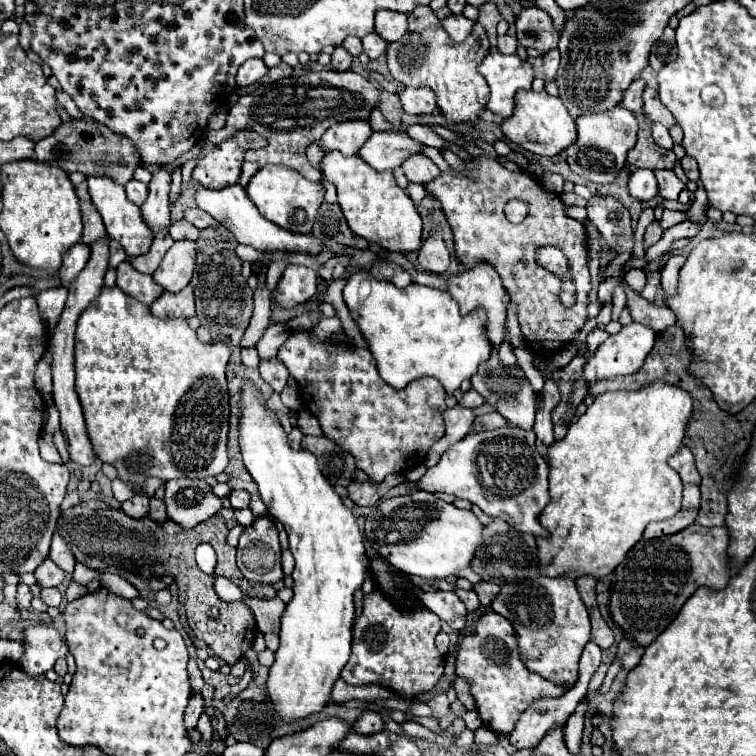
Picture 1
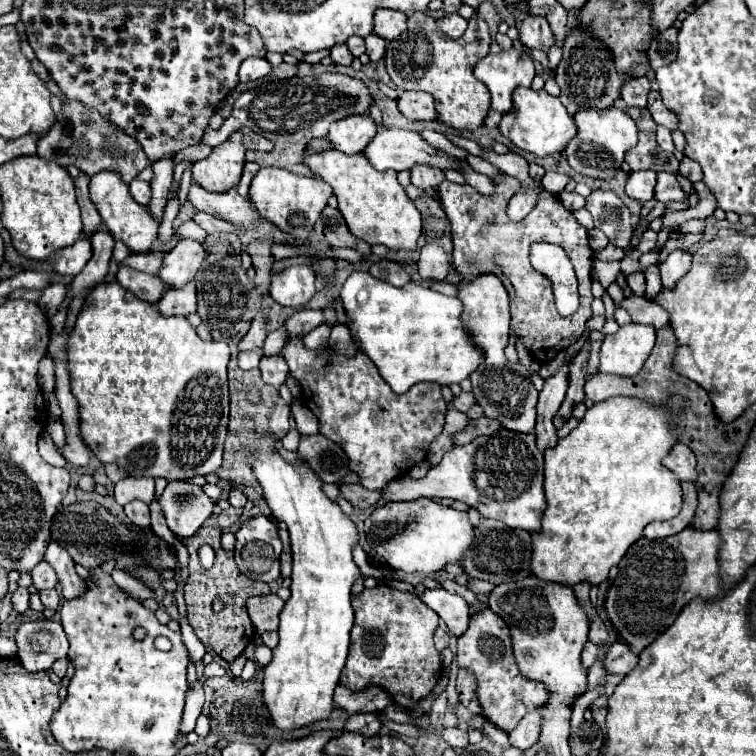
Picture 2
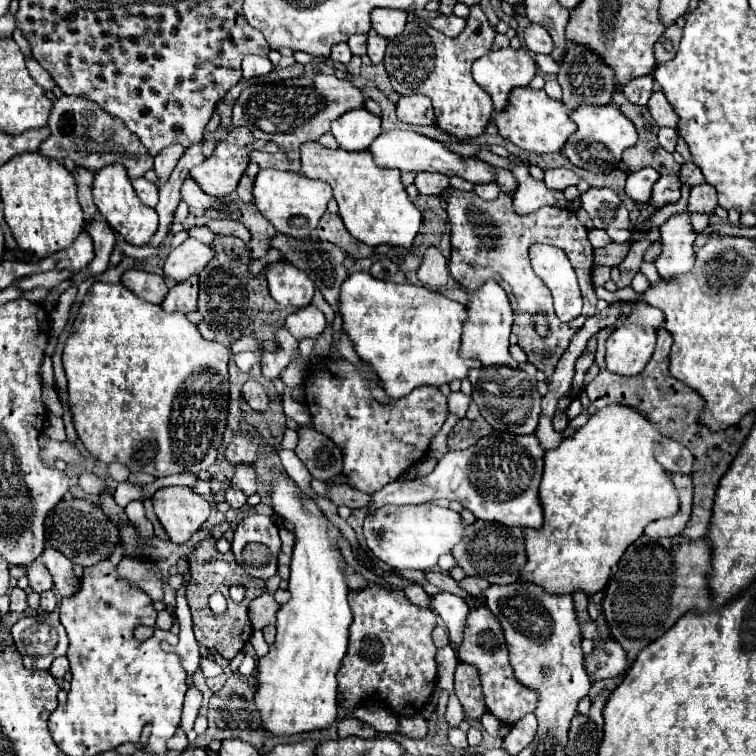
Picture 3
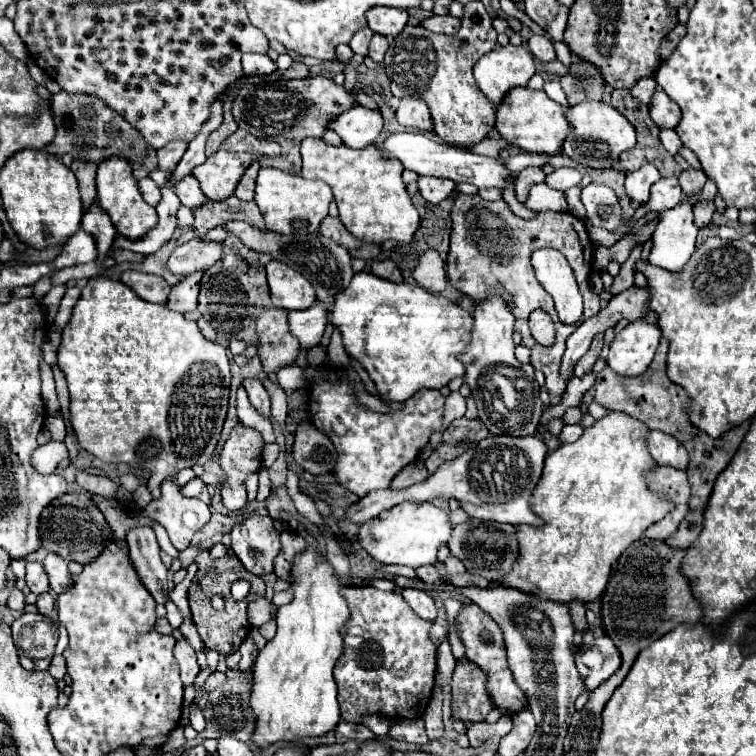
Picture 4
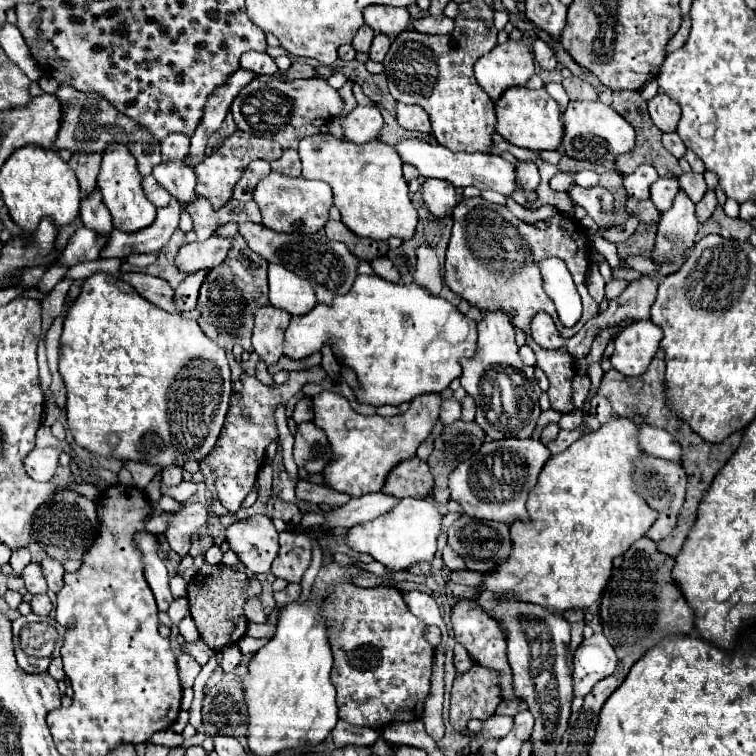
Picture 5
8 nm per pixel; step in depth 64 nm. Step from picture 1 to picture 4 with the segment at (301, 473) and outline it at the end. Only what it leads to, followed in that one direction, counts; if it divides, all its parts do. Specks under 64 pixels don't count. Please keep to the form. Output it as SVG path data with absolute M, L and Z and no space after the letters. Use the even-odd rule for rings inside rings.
M308 546L296 560L292 588L294 600L278 608L276 636L258 652L252 664L250 708L256 720L252 742L262 750L274 742L324 736L340 720L332 670L342 652L340 628L350 618L340 594L340 580L332 574L324 554L318 560L314 548Z

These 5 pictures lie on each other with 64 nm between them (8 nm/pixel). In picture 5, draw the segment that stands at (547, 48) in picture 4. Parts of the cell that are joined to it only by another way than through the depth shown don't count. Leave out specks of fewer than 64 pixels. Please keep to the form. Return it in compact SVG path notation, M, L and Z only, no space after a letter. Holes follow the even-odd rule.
M542 40L534 42L534 56L536 56L536 62L542 66L542 70L554 70L558 66L558 60L556 60L554 52Z

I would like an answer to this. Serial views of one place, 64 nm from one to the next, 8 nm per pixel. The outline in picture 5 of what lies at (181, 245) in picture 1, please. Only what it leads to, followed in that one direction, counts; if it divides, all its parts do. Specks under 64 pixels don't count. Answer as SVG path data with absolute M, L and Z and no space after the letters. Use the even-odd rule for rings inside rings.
M210 236L204 242L196 240L180 248L176 256L176 266L188 274L216 268L226 260L226 254L230 248L232 248L232 240L222 236Z

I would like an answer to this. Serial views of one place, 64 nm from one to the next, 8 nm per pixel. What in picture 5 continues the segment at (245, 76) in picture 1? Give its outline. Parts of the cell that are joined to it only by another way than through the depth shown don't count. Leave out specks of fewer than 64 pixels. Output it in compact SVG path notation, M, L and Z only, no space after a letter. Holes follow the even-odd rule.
M246 52L240 58L240 66L244 70L252 70L256 74L276 74L278 66L274 62L274 58L270 58L266 52Z

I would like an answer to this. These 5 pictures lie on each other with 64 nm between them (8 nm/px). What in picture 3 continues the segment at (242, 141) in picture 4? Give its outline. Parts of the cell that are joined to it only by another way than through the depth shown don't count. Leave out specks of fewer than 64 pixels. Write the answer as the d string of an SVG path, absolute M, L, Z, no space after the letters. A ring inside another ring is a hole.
M234 128L214 150L214 154L210 158L206 158L202 164L194 166L190 176L200 184L200 188L214 196L214 198L224 198L224 196L230 196L238 182L240 182L240 176L244 174L248 162L250 162L250 152L252 150L262 150L262 152L278 152L278 146L274 142L268 142L268 140L256 140L254 134L248 130L248 128Z

